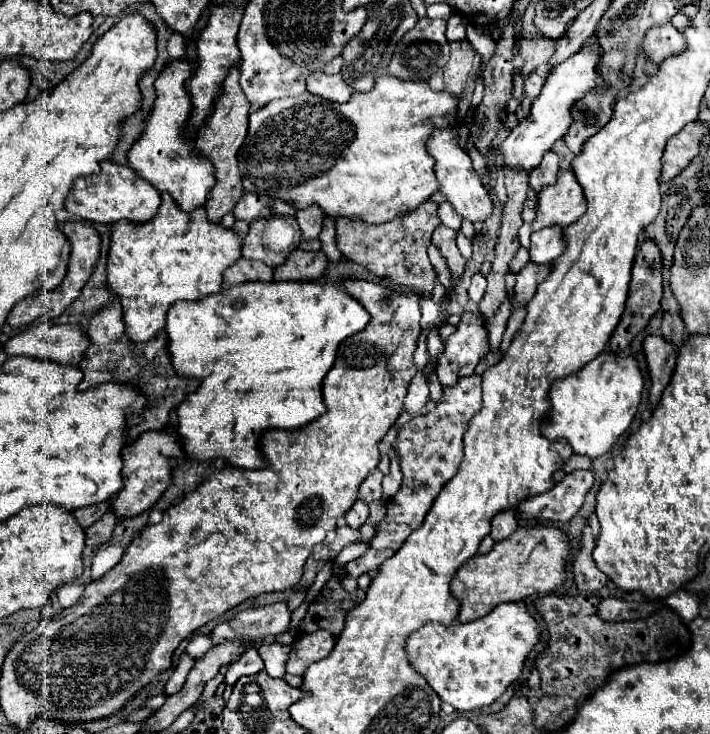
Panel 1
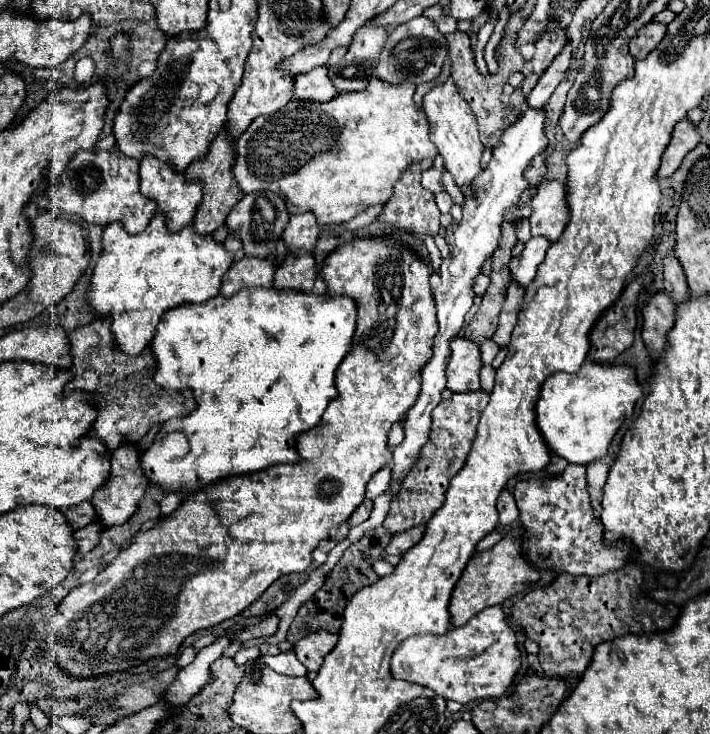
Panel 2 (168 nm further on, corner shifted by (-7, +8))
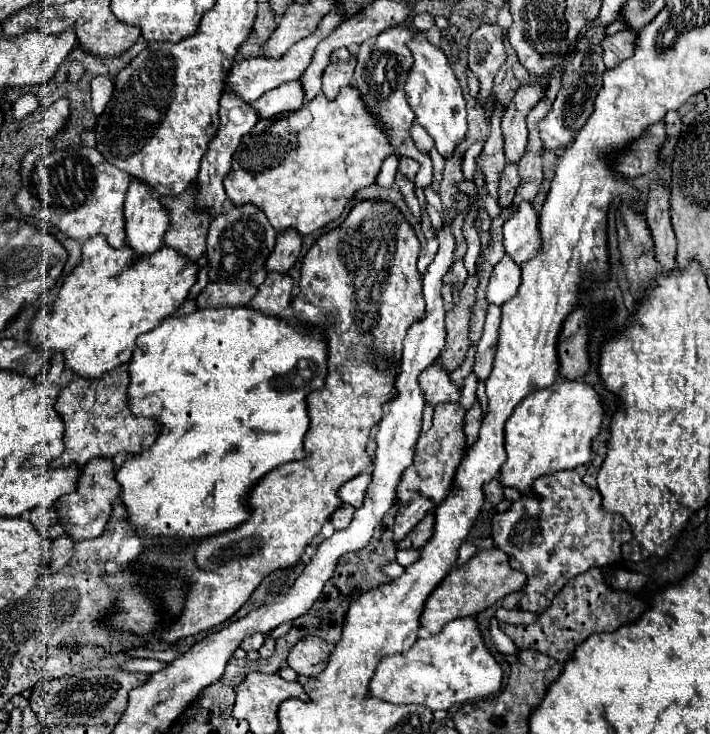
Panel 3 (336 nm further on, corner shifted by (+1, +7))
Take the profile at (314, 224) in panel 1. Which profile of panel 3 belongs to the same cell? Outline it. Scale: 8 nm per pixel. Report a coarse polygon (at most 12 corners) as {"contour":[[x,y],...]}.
{"contour":[[284,230],[266,262],[270,272],[288,272],[302,248],[298,230]]}

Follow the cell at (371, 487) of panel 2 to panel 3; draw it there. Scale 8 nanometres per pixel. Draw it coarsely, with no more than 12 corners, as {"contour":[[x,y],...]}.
{"contour":[[362,472],[348,480],[338,496],[344,504],[360,508],[370,472]]}

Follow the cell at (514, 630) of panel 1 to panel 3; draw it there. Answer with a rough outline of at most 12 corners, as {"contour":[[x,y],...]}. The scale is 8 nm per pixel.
{"contour":[[474,616],[382,658],[380,700],[430,710],[494,696],[502,666]]}

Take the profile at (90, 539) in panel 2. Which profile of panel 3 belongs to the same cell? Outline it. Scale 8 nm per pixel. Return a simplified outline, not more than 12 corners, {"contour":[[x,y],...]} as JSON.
{"contour":[[56,538],[50,550],[48,572],[62,570],[74,556],[76,540]]}

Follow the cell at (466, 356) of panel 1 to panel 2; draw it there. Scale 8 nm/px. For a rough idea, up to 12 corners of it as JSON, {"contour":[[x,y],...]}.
{"contour":[[464,337],[450,343],[446,387],[480,389],[480,347]]}

